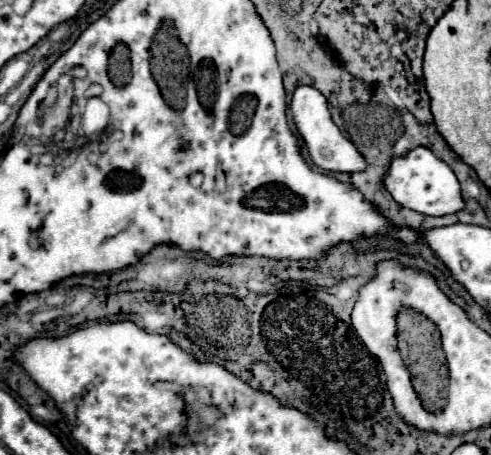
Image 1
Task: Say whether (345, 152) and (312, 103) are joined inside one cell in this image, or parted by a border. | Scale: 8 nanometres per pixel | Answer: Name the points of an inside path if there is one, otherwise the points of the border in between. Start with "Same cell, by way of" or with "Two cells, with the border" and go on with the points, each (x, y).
Same cell, by way of (326, 131)

